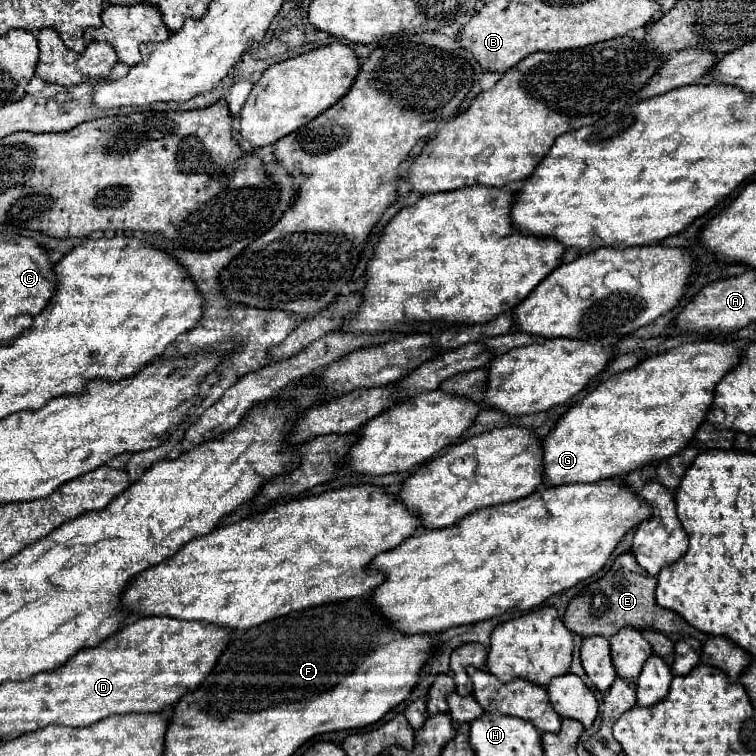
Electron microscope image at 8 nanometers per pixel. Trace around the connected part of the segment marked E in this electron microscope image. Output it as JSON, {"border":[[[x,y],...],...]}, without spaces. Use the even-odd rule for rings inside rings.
{"border":[[[631,551],[621,553],[615,557],[611,569],[601,579],[597,579],[581,595],[571,599],[565,611],[563,623],[567,625],[567,629],[571,629],[571,633],[577,633],[581,637],[603,635],[605,639],[609,639],[621,627],[635,627],[635,629],[663,631],[667,637],[671,637],[671,641],[681,641],[683,637],[697,637],[701,643],[705,643],[707,639],[705,633],[689,625],[679,613],[657,605],[655,585],[657,585],[657,579],[647,571],[643,571],[641,565],[637,565]]]}

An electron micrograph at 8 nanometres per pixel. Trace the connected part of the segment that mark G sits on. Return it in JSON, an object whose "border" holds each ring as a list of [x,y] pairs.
{"border":[[[709,341],[699,345],[681,345],[641,361],[633,369],[609,377],[597,385],[597,389],[587,393],[579,403],[571,405],[553,425],[551,433],[541,441],[543,483],[547,487],[559,487],[567,483],[597,483],[603,479],[627,475],[645,463],[679,453],[691,441],[699,423],[705,419],[713,401],[715,385],[729,369],[735,367],[739,355],[741,349]]]}

